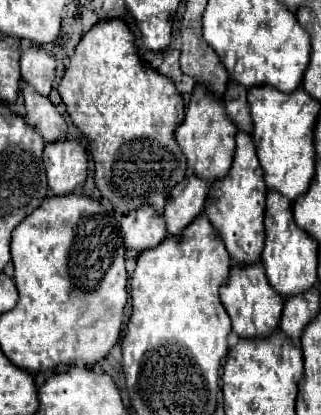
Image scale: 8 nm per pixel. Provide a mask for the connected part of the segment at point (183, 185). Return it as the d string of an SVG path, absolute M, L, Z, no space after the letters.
M186 176L172 188L170 200L164 208L168 236L178 238L184 232L184 228L202 214L208 188L210 186L196 176Z

